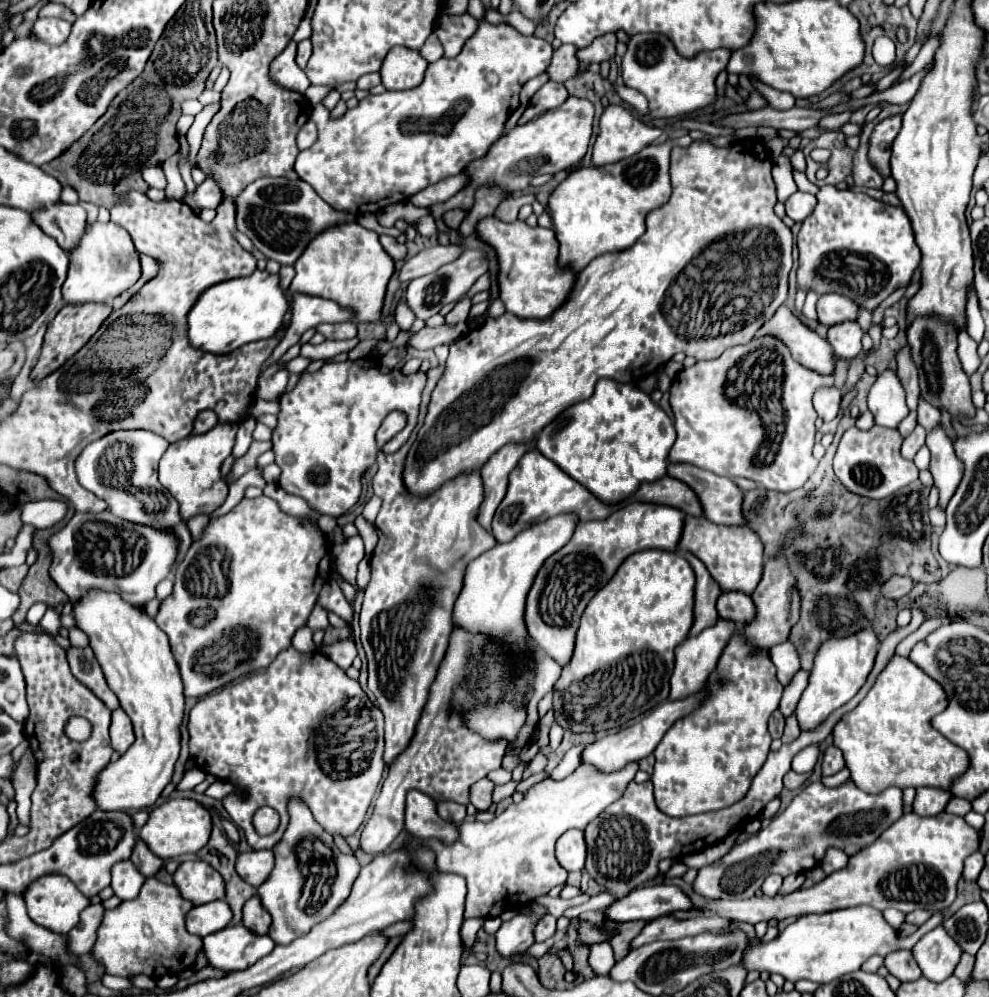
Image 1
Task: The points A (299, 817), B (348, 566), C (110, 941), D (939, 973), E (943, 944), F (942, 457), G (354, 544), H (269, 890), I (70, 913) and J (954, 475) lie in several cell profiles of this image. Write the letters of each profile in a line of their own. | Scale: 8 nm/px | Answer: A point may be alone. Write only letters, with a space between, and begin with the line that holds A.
A H
B G
C
D E
F J
I

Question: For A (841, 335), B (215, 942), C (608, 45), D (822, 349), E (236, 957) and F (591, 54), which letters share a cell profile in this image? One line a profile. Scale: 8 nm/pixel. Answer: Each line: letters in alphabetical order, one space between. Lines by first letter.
A
B E
C F
D

